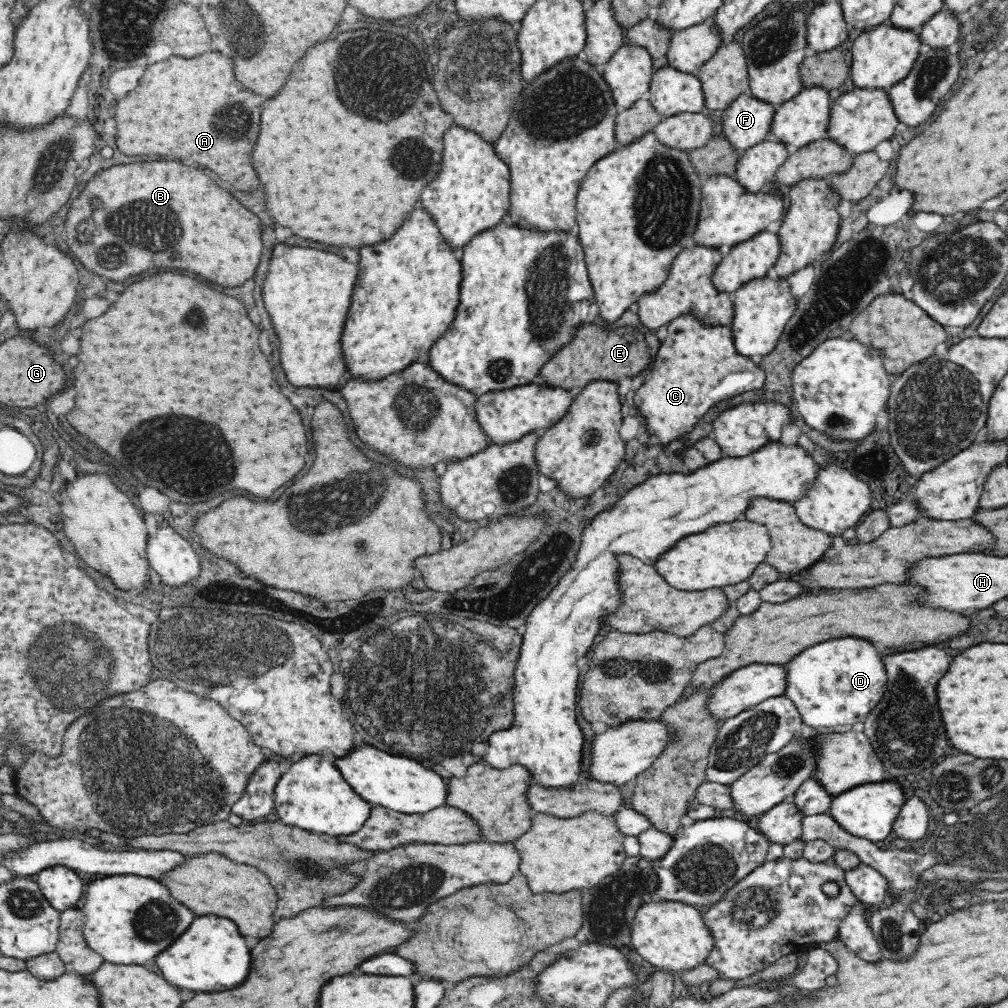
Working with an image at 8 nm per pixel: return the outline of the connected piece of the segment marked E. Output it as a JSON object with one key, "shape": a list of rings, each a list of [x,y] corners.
{"shape":[[[582,322],[570,338],[568,344],[564,344],[558,352],[548,358],[543,364],[539,379],[562,388],[583,388],[596,378],[614,380],[617,383],[626,376],[634,377],[641,371],[645,372],[650,364],[650,349],[644,334],[632,326],[620,326],[606,330],[600,324],[588,324]]]}

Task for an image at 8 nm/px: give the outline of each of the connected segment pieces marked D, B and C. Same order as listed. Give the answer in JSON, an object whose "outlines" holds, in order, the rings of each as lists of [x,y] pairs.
{"outlines":[[[[858,636],[830,638],[810,646],[786,663],[789,685],[786,691],[798,707],[803,723],[814,728],[849,728],[866,717],[883,699],[888,672],[874,642]]],[[[156,160],[156,162],[136,162],[136,164],[118,164],[118,166],[112,166],[112,168],[102,168],[100,172],[97,172],[86,185],[75,193],[76,202],[74,202],[71,209],[67,212],[65,220],[65,232],[66,242],[75,256],[88,268],[92,268],[94,272],[102,274],[102,276],[108,276],[110,280],[126,280],[134,274],[140,274],[148,268],[188,268],[216,284],[222,284],[222,286],[242,286],[248,278],[254,276],[256,272],[256,266],[260,262],[260,256],[262,256],[262,224],[260,224],[260,218],[248,210],[238,198],[234,198],[230,192],[226,192],[218,182],[212,180],[212,176],[208,174],[206,168],[200,168],[200,166],[186,166],[186,164],[180,164],[176,160]]],[[[682,312],[669,321],[667,336],[661,342],[656,353],[654,366],[645,376],[645,382],[635,392],[633,400],[640,415],[647,420],[647,430],[659,437],[666,444],[684,432],[688,432],[710,406],[748,390],[760,388],[764,384],[764,370],[750,359],[738,352],[731,324],[708,324],[699,319],[694,312]]]]}

